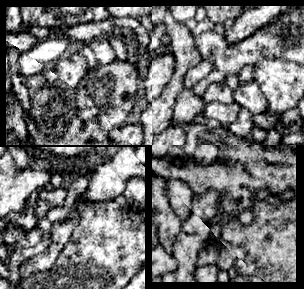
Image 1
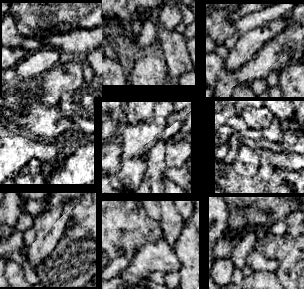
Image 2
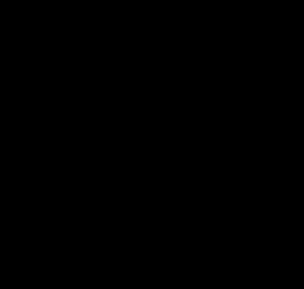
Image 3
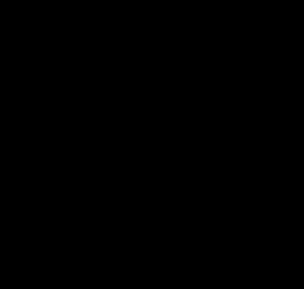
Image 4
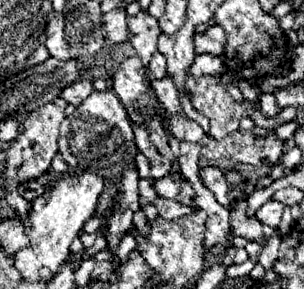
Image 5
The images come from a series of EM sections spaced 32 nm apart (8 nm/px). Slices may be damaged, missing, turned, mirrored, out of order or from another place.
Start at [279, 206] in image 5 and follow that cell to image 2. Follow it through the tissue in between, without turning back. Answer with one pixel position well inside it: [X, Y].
[221, 271]

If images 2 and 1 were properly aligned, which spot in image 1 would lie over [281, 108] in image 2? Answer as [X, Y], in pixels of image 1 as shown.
[251, 101]

